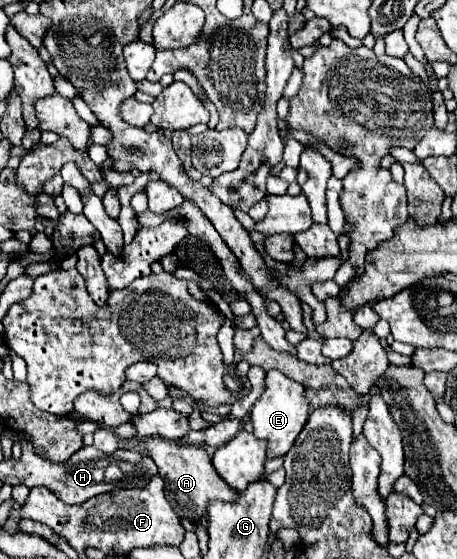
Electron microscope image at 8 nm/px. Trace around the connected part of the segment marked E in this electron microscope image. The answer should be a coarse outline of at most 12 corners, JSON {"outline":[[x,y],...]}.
{"outline":[[266,372],[250,412],[268,458],[286,454],[308,422],[302,384]]}

